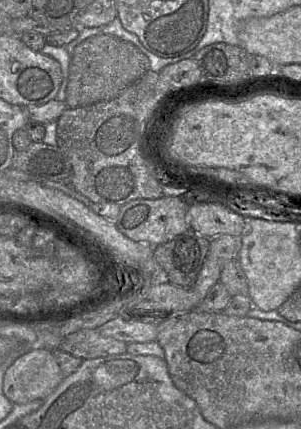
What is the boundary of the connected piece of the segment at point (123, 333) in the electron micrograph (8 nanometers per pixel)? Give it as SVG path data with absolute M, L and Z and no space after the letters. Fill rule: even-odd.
M120 316L101 325L97 330L103 336L113 337L126 343L156 341L158 334L155 322L124 319Z

